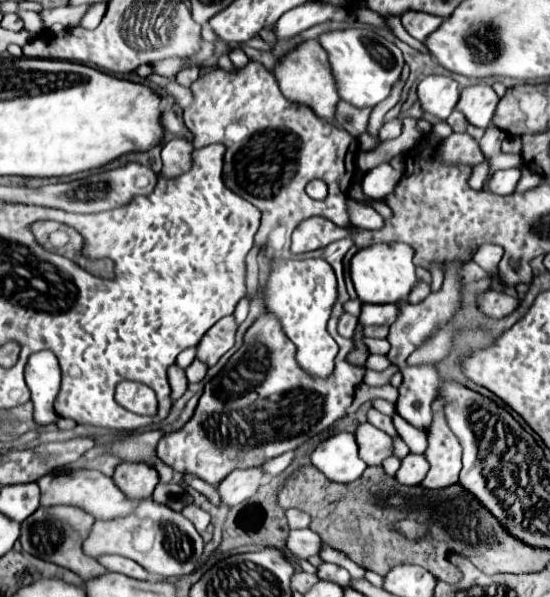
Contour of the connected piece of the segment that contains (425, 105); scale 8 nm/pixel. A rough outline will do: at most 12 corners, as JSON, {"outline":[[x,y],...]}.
{"outline":[[452,77],[418,83],[424,111],[446,119],[460,99]]}

